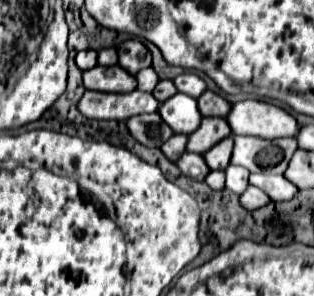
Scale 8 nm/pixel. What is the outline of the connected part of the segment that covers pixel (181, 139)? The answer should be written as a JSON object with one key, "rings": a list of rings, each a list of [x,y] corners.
{"rings":[[[173,134],[173,136],[161,146],[161,152],[163,152],[171,162],[175,162],[177,156],[181,156],[181,152],[185,152],[185,144],[187,144],[187,136],[185,136],[185,134]]]}

